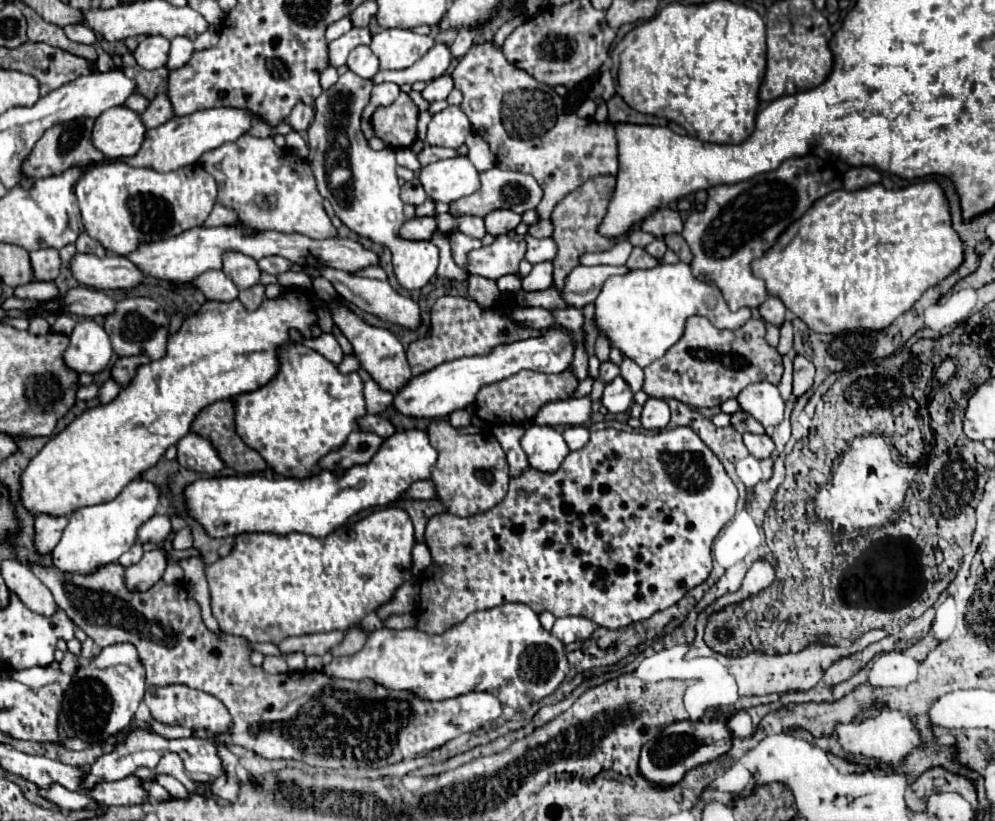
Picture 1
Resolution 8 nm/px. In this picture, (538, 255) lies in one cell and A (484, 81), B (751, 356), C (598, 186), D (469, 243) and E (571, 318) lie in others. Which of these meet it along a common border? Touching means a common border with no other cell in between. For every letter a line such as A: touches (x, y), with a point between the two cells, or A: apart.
A: touches (538, 237)
B: apart
C: touches (555, 245)
D: apart
E: apart

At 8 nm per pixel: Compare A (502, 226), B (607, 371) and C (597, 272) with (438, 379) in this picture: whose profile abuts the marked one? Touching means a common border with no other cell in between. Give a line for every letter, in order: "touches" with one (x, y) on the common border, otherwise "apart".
A: apart
B: apart
C: apart

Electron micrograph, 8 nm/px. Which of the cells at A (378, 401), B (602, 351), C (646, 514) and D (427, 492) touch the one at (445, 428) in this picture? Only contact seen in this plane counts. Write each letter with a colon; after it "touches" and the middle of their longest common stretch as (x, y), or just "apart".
A: apart
B: apart
C: touches (485, 510)
D: touches (434, 488)

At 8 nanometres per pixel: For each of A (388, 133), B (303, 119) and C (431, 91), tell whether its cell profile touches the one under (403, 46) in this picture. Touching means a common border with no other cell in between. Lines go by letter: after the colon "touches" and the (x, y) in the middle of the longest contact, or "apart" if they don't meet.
A: apart
B: apart
C: apart

